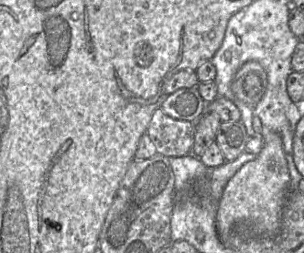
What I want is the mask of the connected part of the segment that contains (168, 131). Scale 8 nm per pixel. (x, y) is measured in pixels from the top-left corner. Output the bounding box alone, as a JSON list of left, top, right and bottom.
[146,107,197,158]

